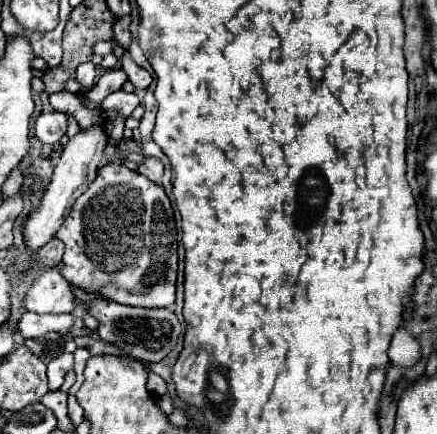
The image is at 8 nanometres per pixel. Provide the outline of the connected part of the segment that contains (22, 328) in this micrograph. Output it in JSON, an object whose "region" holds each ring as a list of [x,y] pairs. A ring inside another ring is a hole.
{"region":[[[23,313],[17,321],[17,331],[23,339],[41,339],[49,331],[63,331],[67,333],[73,325],[73,315],[37,315],[37,313]]]}

